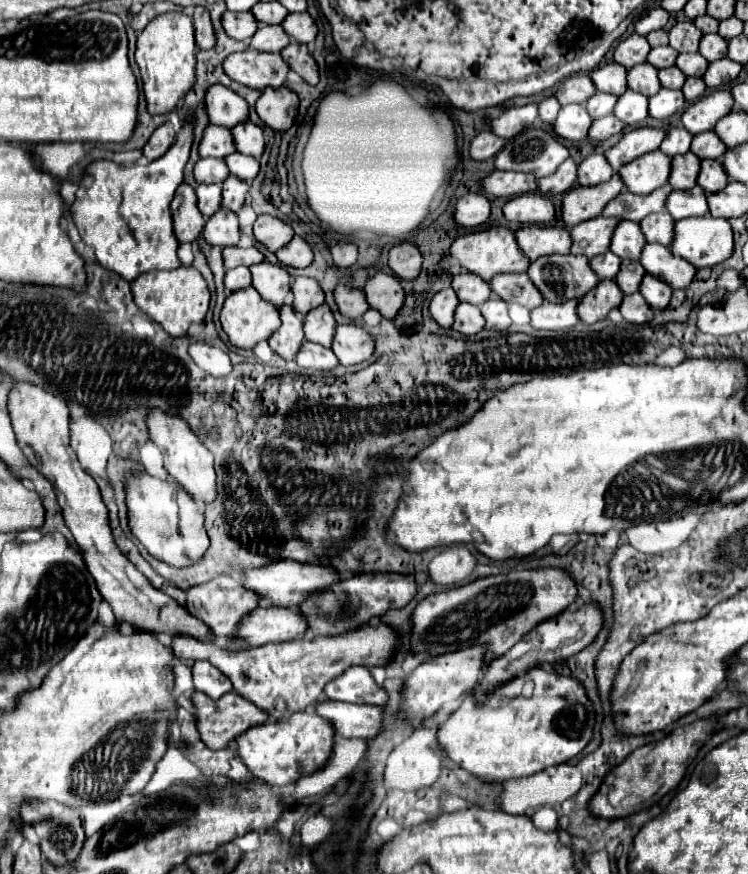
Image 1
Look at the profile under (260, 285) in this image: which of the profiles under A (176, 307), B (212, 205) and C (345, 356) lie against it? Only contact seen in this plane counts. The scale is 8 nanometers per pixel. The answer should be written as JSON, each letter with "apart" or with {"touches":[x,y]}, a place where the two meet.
{"A":"apart","B":"apart","C":"apart"}

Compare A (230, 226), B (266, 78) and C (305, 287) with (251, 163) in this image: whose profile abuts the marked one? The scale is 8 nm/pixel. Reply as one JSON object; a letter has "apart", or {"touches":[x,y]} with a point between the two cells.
{"A":"apart","B":"apart","C":"apart"}

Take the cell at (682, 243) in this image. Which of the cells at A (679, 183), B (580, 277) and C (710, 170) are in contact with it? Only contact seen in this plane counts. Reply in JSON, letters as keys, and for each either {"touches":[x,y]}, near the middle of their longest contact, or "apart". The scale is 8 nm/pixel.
{"A":"apart","B":"apart","C":"apart"}

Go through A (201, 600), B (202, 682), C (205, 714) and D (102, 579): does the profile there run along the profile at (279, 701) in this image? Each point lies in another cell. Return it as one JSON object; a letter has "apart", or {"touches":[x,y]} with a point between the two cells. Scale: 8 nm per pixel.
{"A":{"touches":[218,645]},"B":{"touches":[217,669]},"C":{"touches":[251,703]},"D":{"touches":[191,635]}}

